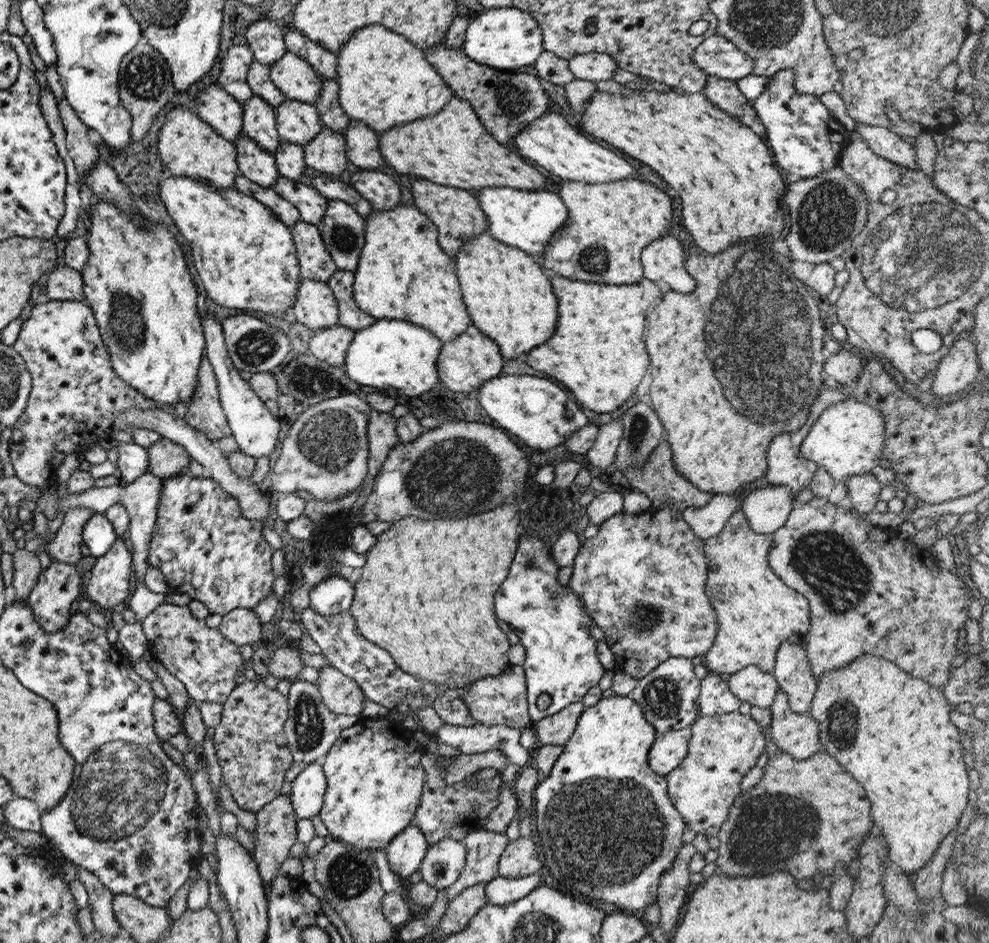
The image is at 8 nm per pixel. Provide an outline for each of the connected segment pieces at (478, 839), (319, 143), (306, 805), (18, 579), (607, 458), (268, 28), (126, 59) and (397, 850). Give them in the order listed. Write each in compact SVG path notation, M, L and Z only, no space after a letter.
M477 828L475 832L467 834L462 843L466 848L466 861L455 882L445 888L448 902L464 888L487 883L497 876L498 860L508 841L504 832L493 835L484 828Z
M323 126L303 148L304 163L318 173L342 179L351 168L346 159L345 144L342 134Z
M312 762L303 766L288 787L296 820L309 819L318 814L326 789L321 762Z
M16 549L12 554L12 582L14 589L13 603L20 603L29 595L39 576L40 565L34 552Z
M613 419L611 422L597 425L597 427L596 437L585 456L593 466L605 469L615 460L622 424L619 419Z
M255 20L244 32L244 42L255 61L271 66L285 54L283 32L276 22Z
M141 35L137 44L121 59L119 71L117 92L120 106L131 116L130 138L139 140L174 94L169 67L166 60Z
M409 824L404 829L384 848L390 869L400 879L407 878L419 868L428 846L417 826Z

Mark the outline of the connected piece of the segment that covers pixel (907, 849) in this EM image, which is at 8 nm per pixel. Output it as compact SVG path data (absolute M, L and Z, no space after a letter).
M864 654L854 658L841 668L826 672L817 680L816 692L811 700L807 712L818 722L818 737L821 749L831 755L841 766L855 778L863 787L869 804L869 818L872 820L874 830L886 840L885 846L888 849L889 863L894 866L903 876L917 872L935 853L941 840L947 834L953 834L957 820L967 806L967 782L969 782L966 771L968 770L963 763L961 746L959 745L960 732L949 719L950 706L943 696L942 688L932 687L926 680L915 678L903 672L895 663L879 658L878 656Z

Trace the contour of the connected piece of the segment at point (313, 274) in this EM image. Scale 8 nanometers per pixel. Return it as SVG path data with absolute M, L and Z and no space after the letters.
M297 220L290 233L301 278L325 283L337 268L325 250L318 227Z

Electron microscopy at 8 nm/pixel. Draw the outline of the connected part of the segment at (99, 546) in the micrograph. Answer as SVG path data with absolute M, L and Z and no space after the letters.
M104 513L92 514L82 530L83 543L93 557L99 557L108 552L116 537L112 524L105 518Z

